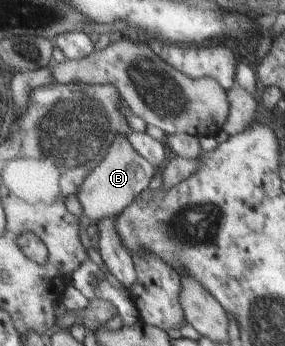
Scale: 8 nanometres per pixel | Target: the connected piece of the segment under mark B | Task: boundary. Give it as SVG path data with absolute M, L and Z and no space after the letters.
M119 136L110 147L105 160L89 174L78 191L83 215L95 226L103 220L120 216L150 185L154 167L130 144L128 136Z

